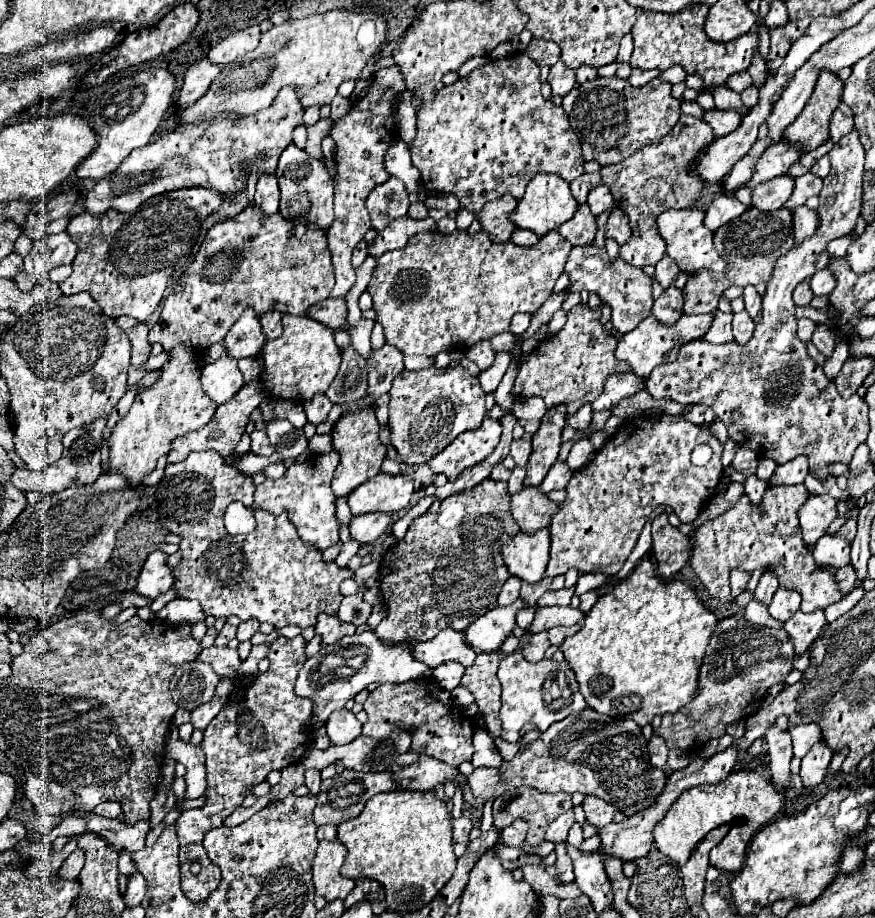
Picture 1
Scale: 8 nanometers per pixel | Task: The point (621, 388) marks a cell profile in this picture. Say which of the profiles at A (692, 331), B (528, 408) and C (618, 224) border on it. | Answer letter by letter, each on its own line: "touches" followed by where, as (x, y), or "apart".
A: touches (638, 375)
B: apart
C: apart

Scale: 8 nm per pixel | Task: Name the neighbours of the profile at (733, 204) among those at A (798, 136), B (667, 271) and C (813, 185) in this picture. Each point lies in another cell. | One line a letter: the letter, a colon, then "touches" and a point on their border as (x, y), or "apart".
A: apart
B: apart
C: apart

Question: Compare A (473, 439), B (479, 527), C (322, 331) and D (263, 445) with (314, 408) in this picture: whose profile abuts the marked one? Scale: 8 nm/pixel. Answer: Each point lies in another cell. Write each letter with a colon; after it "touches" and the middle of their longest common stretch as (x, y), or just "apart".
A: apart
B: apart
C: touches (312, 396)
D: apart

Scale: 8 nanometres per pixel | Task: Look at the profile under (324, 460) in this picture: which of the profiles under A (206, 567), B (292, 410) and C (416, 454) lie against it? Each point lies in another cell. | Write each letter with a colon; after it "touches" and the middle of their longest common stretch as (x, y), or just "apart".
A: touches (293, 526)
B: apart
C: apart

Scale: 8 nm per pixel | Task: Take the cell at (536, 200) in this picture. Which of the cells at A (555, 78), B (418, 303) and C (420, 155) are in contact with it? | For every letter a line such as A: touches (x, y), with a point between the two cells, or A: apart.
A: apart
B: touches (548, 232)
C: touches (543, 172)

